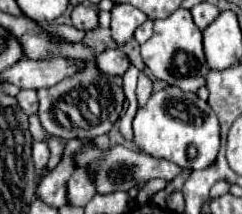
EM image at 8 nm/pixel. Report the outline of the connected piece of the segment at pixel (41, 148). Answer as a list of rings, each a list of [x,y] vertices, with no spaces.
[[[35,141],[33,143],[33,163],[35,163],[37,175],[41,175],[41,169],[47,165],[47,159],[49,159],[47,141]]]

